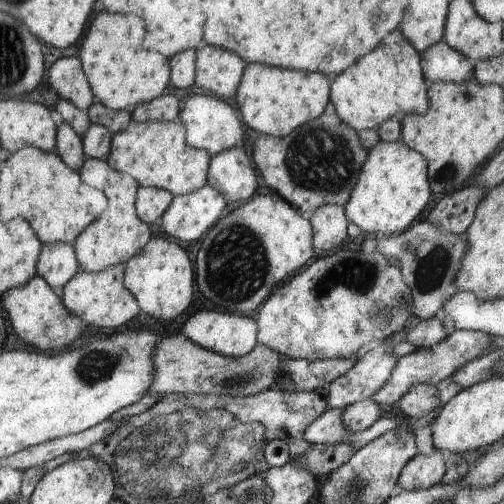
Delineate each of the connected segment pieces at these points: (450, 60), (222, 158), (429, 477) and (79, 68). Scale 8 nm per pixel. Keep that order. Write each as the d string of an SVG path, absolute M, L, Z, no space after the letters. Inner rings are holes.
M443 40L421 53L421 67L425 79L431 84L436 81L466 82L474 78L474 67L463 54L451 49Z
M233 146L211 155L207 184L221 191L228 202L242 202L256 192L258 178L248 154Z
M436 448L428 456L418 453L404 465L397 484L404 491L429 489L432 485L438 485L443 480L446 461L446 452Z
M77 56L59 58L48 68L48 84L60 99L70 101L80 110L88 110L96 102L83 63Z

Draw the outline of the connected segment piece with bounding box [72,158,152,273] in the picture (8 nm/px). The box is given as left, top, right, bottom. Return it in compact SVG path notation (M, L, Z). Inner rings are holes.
M90 158L80 167L80 174L84 174L84 182L108 194L109 203L104 214L92 226L88 226L88 230L84 230L84 234L80 234L80 238L76 238L76 242L72 244L79 261L79 271L97 273L112 265L124 264L130 257L134 257L151 240L152 232L134 208L134 198L138 196L136 192L140 186L132 175L114 170L105 160Z

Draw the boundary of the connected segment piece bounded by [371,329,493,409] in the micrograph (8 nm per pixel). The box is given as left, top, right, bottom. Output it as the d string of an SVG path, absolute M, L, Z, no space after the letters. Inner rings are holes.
M456 329L433 347L416 349L413 353L400 357L394 365L392 374L390 374L386 384L378 388L372 394L371 399L384 409L392 407L411 386L420 383L436 386L440 380L455 374L468 361L478 358L490 346L493 346L493 344L490 342L490 336L486 333L468 329Z

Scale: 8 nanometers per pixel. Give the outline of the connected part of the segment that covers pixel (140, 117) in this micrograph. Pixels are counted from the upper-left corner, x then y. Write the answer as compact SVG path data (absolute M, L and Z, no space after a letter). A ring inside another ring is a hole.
M164 93L150 102L143 102L131 108L132 120L137 123L149 120L176 121L180 112L180 102L174 94Z

